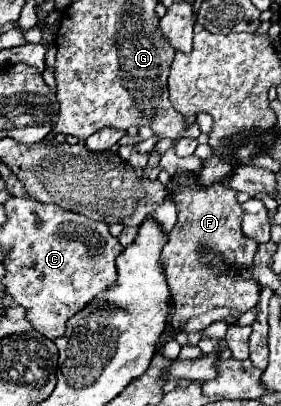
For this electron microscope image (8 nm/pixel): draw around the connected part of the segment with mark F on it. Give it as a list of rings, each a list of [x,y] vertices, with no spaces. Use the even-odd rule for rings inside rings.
[[[176,171],[172,175],[172,183],[174,183],[174,199],[180,207],[180,219],[178,219],[178,225],[174,227],[174,231],[170,233],[168,237],[168,243],[164,245],[162,249],[162,269],[164,269],[164,275],[166,275],[166,283],[168,283],[168,289],[172,293],[172,327],[176,331],[182,331],[182,325],[186,321],[190,321],[192,317],[198,317],[214,307],[232,307],[240,313],[248,311],[250,307],[254,307],[258,303],[258,295],[260,295],[260,287],[256,287],[254,281],[244,281],[244,279],[238,279],[238,269],[251,267],[253,263],[254,253],[258,249],[258,243],[254,243],[252,239],[248,239],[242,232],[242,217],[244,217],[244,209],[240,207],[238,199],[236,199],[236,191],[234,189],[228,189],[220,183],[214,183],[214,185],[208,185],[208,187],[202,187],[202,185],[196,185],[196,179],[192,177],[190,171]],[[204,247],[210,247],[210,251],[214,251],[218,257],[222,257],[228,265],[236,267],[236,274],[231,273],[218,273],[218,271],[212,271],[208,267],[208,261],[210,257],[204,257],[200,259],[200,251]]]

